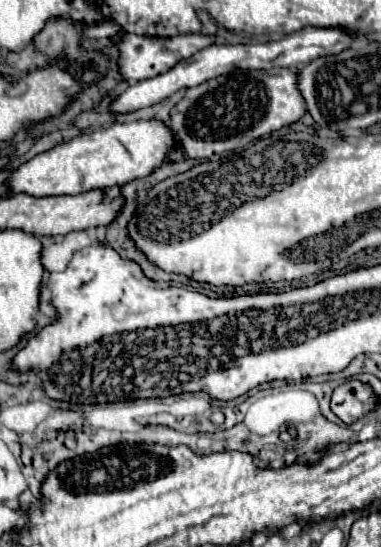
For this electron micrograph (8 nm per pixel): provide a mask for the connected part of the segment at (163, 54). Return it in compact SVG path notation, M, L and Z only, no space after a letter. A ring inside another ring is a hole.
M187 34L187 36L171 36L171 38L145 38L145 36L125 36L121 42L121 56L119 56L119 70L125 78L131 80L145 80L153 78L157 74L167 72L177 62L191 58L197 50L203 50L217 42L217 36L205 36L205 34Z

